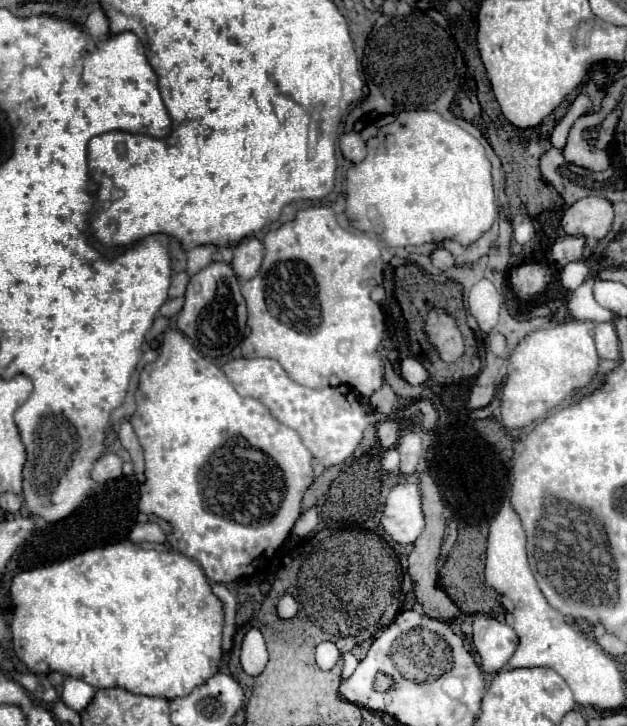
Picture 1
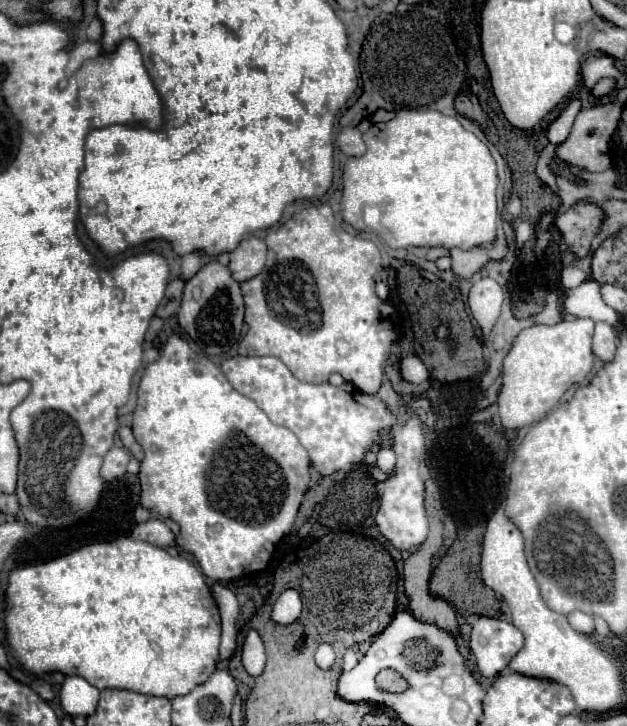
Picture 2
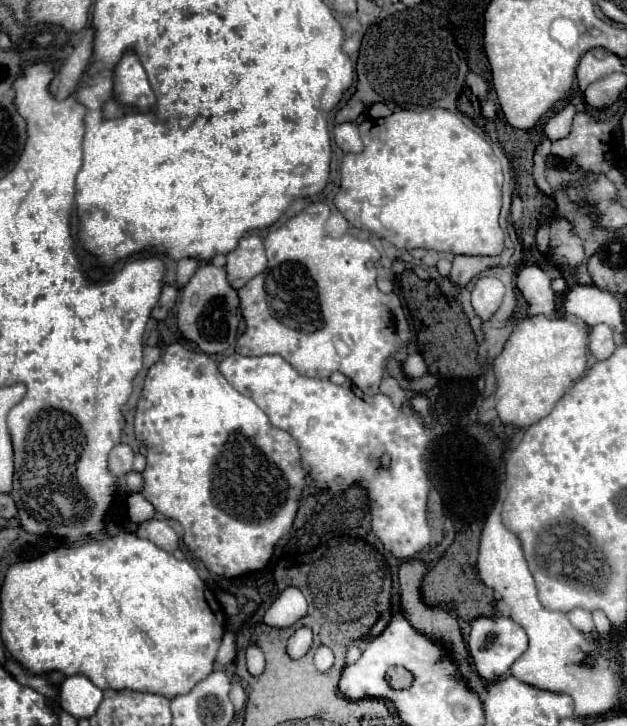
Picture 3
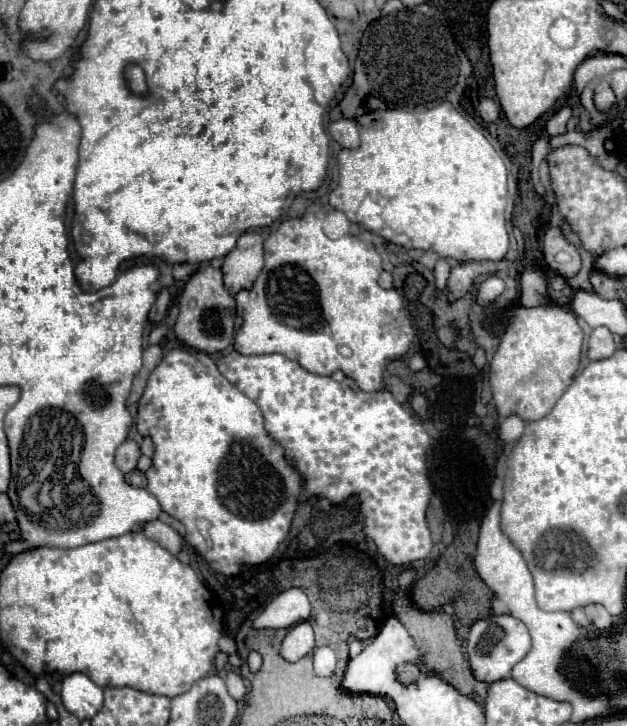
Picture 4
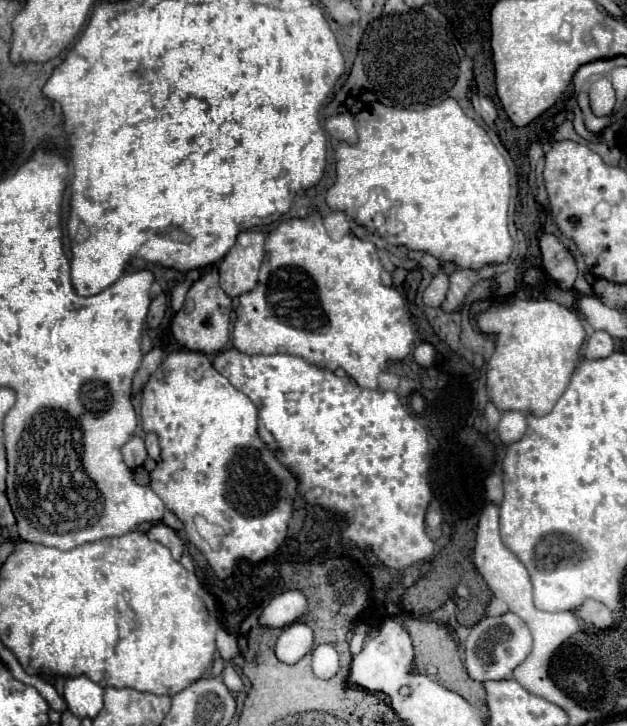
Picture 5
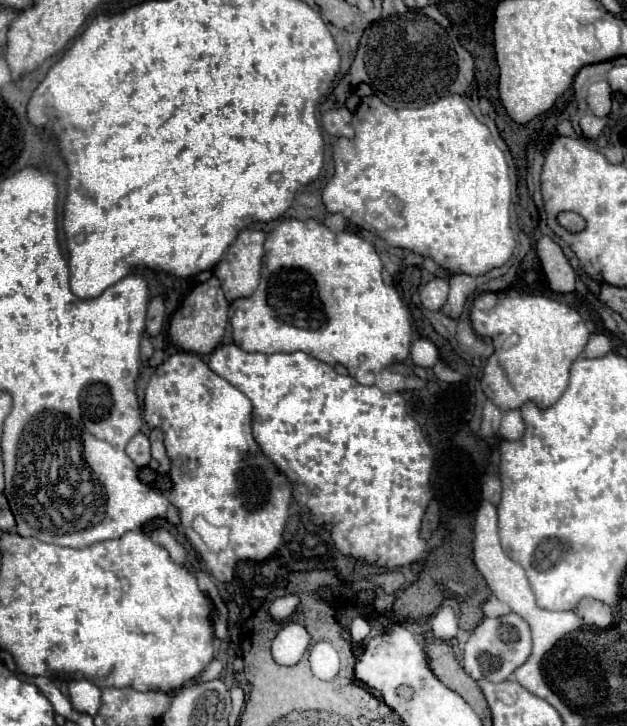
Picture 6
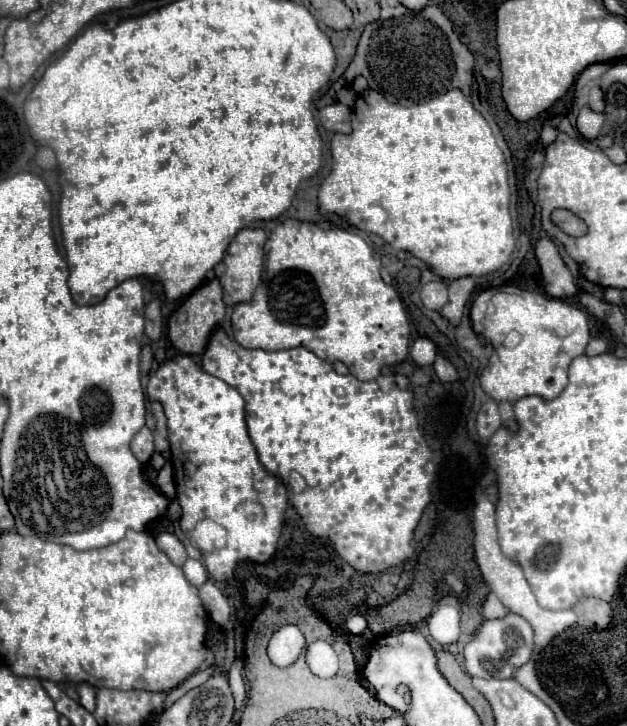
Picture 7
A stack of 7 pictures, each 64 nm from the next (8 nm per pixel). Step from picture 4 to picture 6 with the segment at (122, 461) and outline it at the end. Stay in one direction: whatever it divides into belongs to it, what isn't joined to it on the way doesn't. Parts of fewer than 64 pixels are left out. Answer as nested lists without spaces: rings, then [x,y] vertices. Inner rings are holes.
[[[138,432],[126,446],[126,454],[136,462],[136,466],[146,466],[152,456],[150,456],[150,440],[146,434]]]

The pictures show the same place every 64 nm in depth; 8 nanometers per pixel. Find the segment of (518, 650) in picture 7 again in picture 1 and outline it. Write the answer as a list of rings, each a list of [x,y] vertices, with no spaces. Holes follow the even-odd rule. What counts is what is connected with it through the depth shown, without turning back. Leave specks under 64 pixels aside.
[[[474,616],[474,634],[472,644],[480,654],[480,666],[484,672],[494,674],[508,664],[518,646],[518,636],[512,626],[498,622],[490,616]]]

